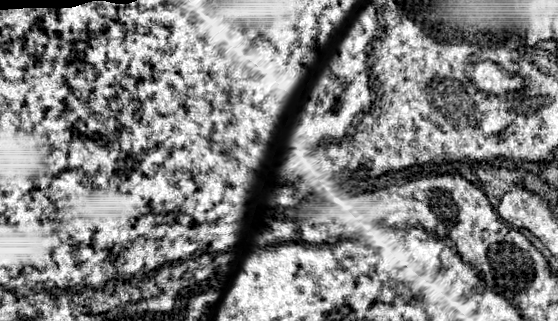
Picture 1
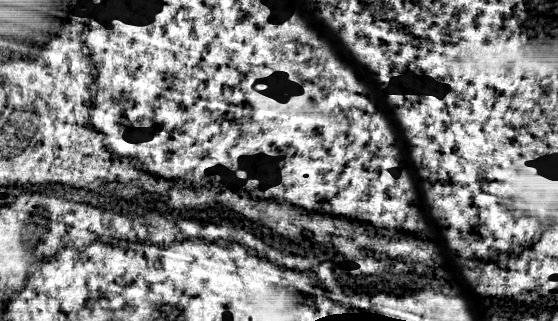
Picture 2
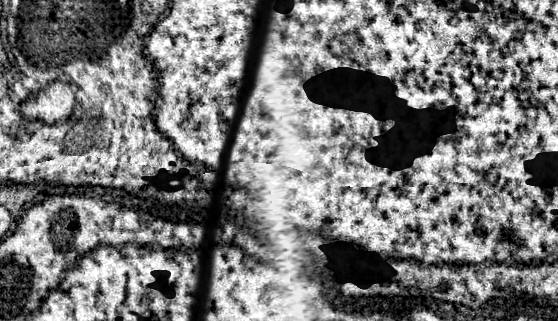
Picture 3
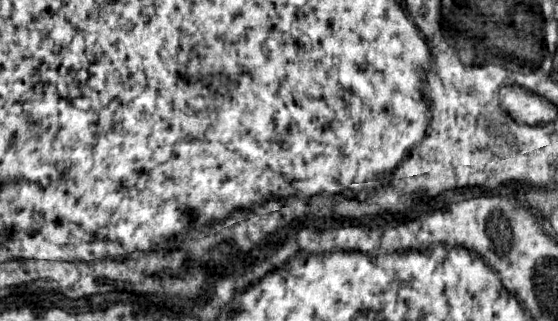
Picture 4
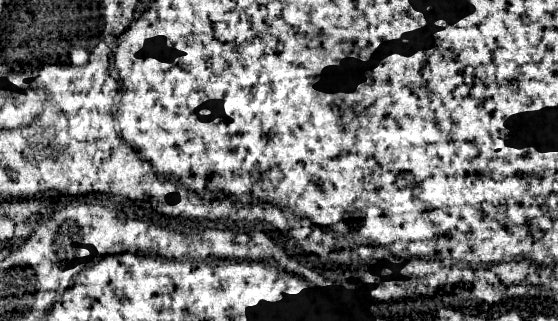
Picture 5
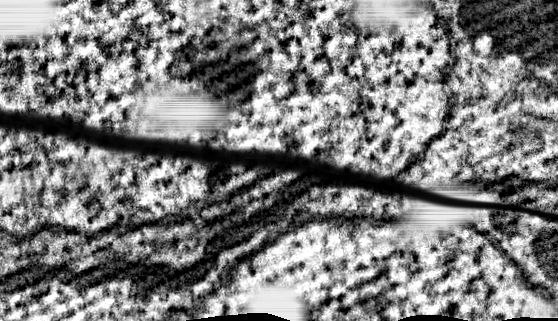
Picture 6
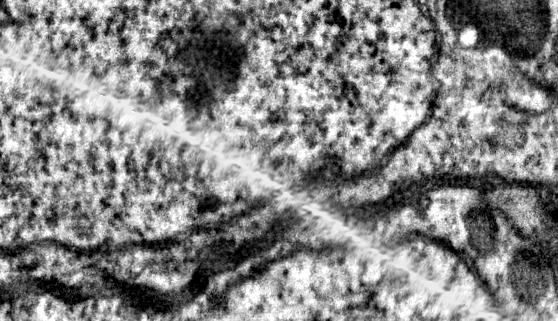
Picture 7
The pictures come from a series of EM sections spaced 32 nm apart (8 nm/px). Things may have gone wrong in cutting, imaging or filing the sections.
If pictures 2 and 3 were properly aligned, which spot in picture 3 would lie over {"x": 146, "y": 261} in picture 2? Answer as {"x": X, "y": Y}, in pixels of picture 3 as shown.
{"x": 190, "y": 264}

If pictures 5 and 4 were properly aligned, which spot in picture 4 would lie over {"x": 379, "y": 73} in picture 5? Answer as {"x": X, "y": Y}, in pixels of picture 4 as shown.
{"x": 169, "y": 77}

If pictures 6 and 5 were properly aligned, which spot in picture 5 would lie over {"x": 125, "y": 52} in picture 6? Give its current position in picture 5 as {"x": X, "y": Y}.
{"x": 436, "y": 56}

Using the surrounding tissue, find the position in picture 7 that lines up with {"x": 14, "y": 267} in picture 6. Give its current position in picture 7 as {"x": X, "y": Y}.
{"x": 4, "y": 279}

